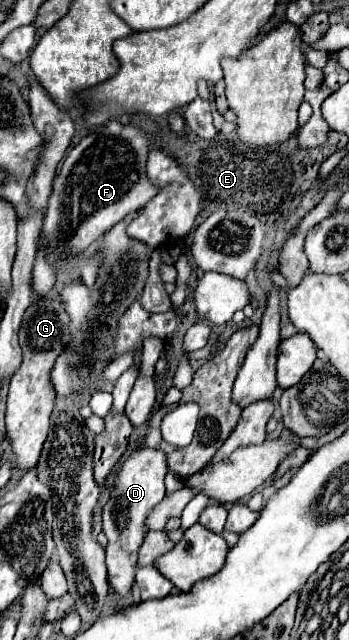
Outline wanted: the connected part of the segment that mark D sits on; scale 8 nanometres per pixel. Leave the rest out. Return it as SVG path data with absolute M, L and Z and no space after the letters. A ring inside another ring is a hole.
M141 446L133 450L127 460L121 464L121 468L115 474L115 488L109 494L107 504L103 506L103 532L109 538L107 544L107 572L109 572L109 584L113 590L113 596L127 596L135 582L135 570L137 570L137 552L145 536L145 518L157 502L165 498L165 474L167 468L167 454L161 450L153 450L147 446Z

